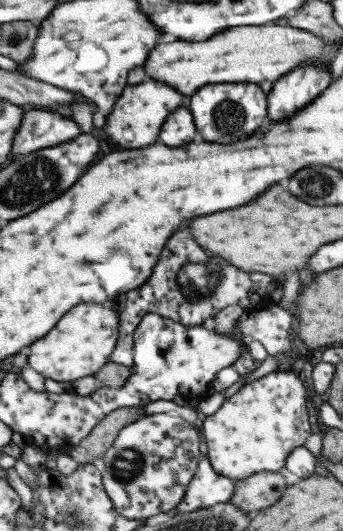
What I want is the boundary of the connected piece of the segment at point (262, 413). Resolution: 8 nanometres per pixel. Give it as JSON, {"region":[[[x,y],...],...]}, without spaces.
{"region":[[[298,370],[268,373],[267,375],[247,382],[234,395],[224,400],[221,407],[212,415],[202,416],[198,423],[201,437],[207,443],[207,455],[211,467],[219,474],[233,481],[245,480],[259,472],[277,472],[285,465],[290,453],[303,446],[312,434],[307,415],[307,390],[301,381]]]}

